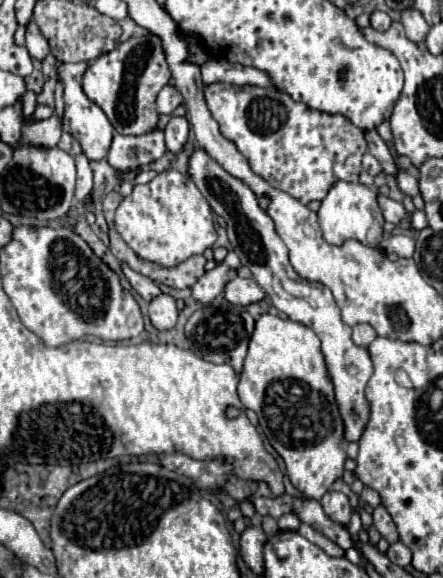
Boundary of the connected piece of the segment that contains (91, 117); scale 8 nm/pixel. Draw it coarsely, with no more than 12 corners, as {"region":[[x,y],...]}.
{"region":[[87,62],[61,64],[65,126],[89,160],[107,156],[113,126],[81,88]]}

